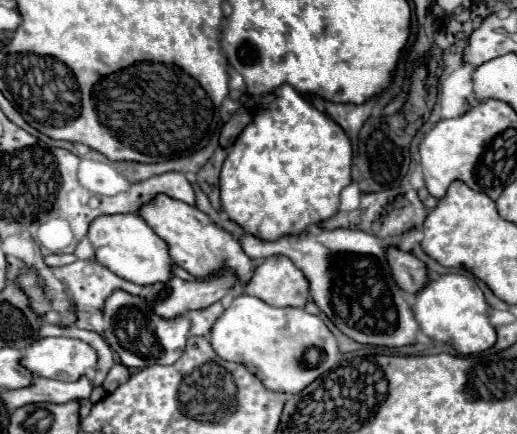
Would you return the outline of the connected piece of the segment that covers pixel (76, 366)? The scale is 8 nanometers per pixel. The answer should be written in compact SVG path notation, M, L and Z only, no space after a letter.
M40 338L32 346L24 350L24 360L22 364L44 378L54 378L54 380L76 380L82 378L88 370L96 370L96 350L82 340L76 338Z

